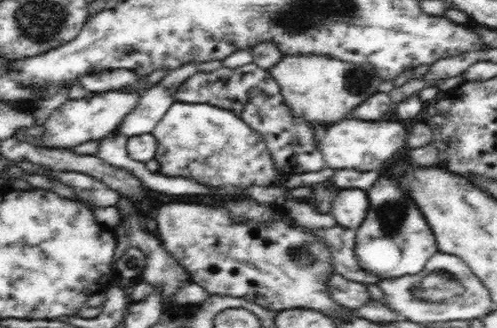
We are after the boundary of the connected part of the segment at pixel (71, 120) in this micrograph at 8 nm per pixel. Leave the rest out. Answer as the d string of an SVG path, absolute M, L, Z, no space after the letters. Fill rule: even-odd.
M112 90L107 92L101 92L100 94L94 94L91 93L89 96L86 96L81 99L68 99L63 104L59 106L59 108L55 111L55 113L52 113L50 117L48 117L48 120L44 123L44 133L41 135L41 141L40 145L34 145L34 146L40 146L42 148L62 148L65 150L70 150L72 147L76 145L80 145L80 143L84 143L85 141L94 141L95 139L102 139L103 137L108 136L110 133L112 133L115 129L119 129L119 126L122 124L122 121L126 118L126 115L129 115L138 105L138 99L140 99L141 94L134 93L134 92L124 92L122 90Z

